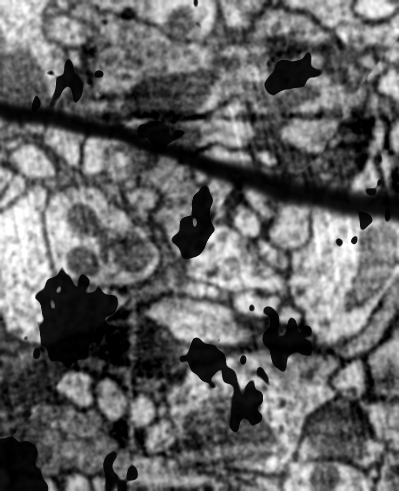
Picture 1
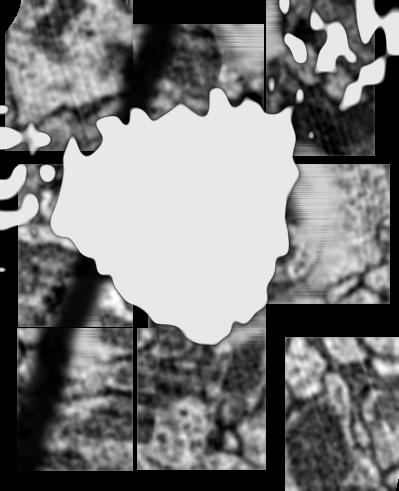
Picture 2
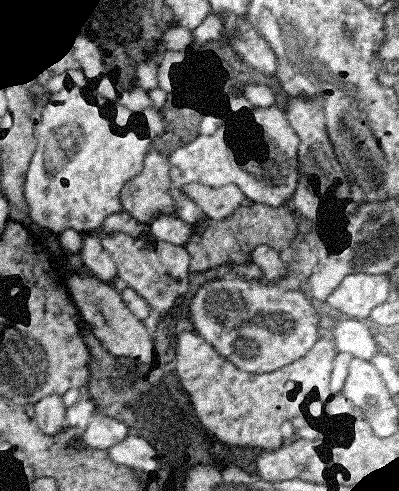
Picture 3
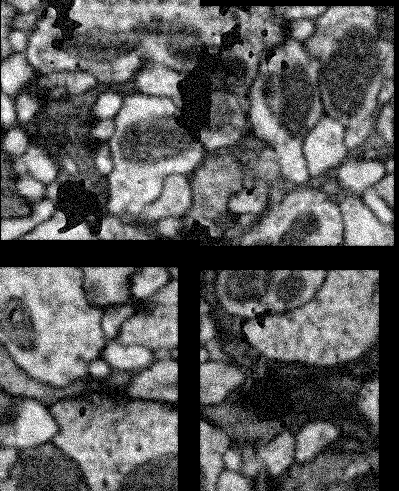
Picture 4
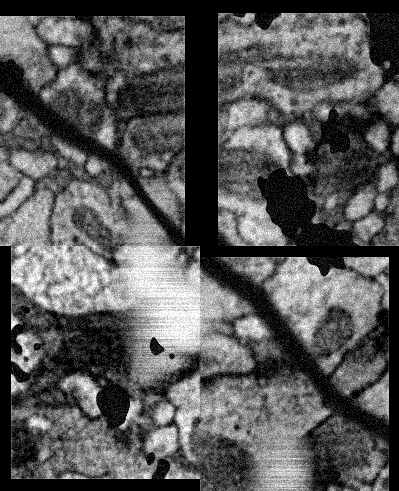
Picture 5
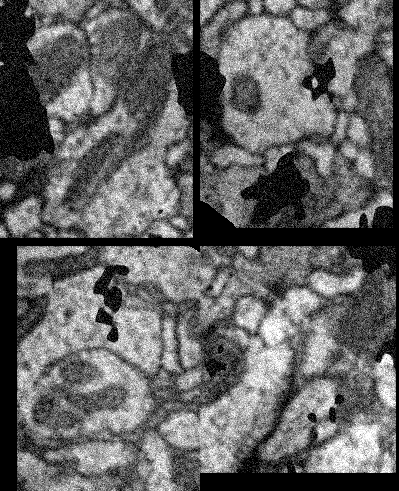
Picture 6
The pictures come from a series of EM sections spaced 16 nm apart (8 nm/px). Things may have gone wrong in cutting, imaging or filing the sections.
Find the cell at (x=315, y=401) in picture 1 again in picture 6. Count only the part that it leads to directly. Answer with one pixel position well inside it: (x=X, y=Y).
(x=216, y=398)

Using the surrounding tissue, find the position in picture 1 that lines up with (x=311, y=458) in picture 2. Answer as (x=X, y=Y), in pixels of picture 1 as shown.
(x=29, y=89)

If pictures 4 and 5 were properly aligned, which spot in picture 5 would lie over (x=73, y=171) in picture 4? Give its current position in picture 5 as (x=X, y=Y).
(x=327, y=208)

